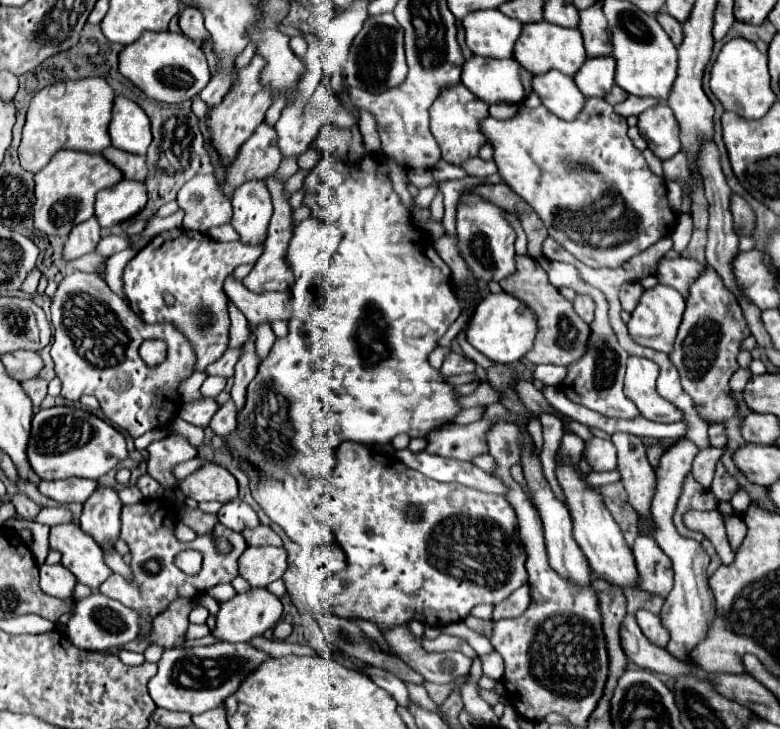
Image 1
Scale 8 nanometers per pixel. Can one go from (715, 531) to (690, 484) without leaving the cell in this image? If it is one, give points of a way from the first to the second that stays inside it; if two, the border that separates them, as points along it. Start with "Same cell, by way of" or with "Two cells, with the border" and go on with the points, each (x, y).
Two cells, with the border (704, 538), (704, 535), (701, 532), (696, 532), (695, 530), (689, 529), (684, 524), (684, 516), (689, 512), (689, 510), (712, 511), (718, 509)

